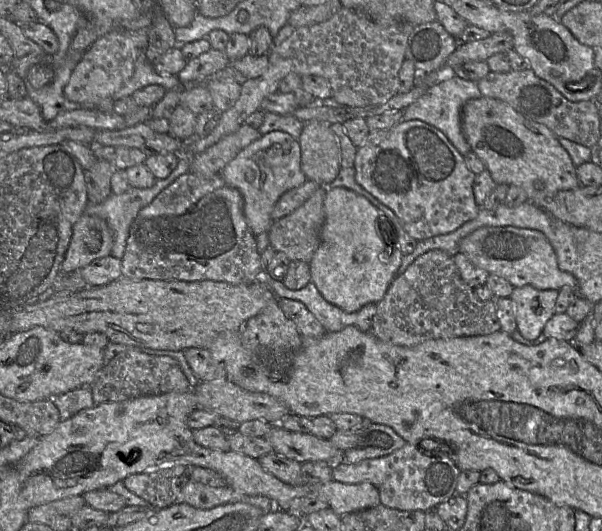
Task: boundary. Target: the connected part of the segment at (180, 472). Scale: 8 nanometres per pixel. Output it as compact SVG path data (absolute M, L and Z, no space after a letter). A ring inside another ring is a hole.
M170 465L140 474L132 474L126 477L122 483L132 493L145 500L149 507L161 509L176 502L176 499L189 481L189 467L185 465Z

